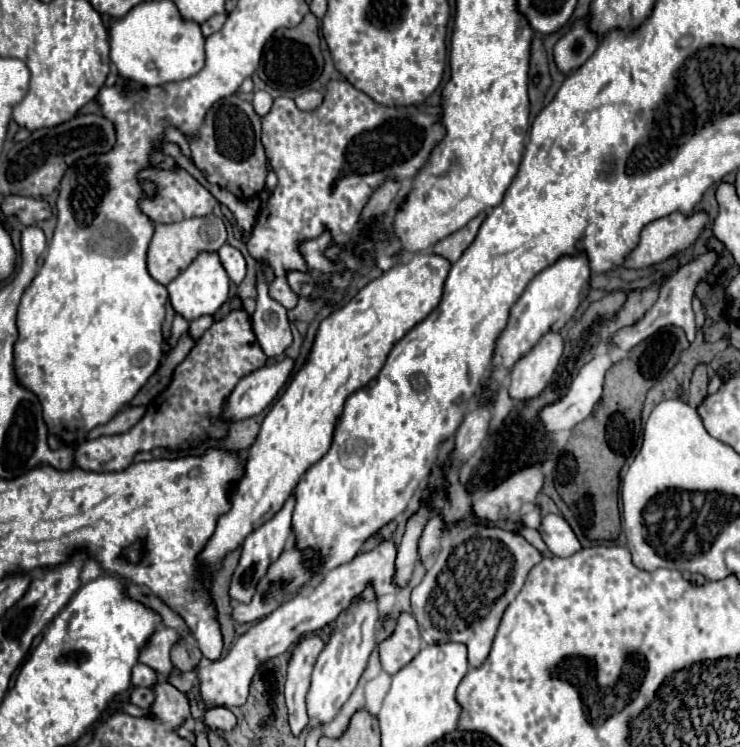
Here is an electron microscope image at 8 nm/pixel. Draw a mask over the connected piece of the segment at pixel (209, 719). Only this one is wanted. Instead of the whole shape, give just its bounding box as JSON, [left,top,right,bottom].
[204,707,236,731]

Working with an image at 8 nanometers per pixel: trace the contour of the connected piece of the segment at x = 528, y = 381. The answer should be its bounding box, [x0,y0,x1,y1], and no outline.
[510,331,564,399]

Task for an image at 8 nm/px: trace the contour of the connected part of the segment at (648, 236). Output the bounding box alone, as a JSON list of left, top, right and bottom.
[624,211,708,269]

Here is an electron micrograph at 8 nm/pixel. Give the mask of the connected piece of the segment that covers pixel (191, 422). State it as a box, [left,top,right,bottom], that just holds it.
[74,309,266,471]

